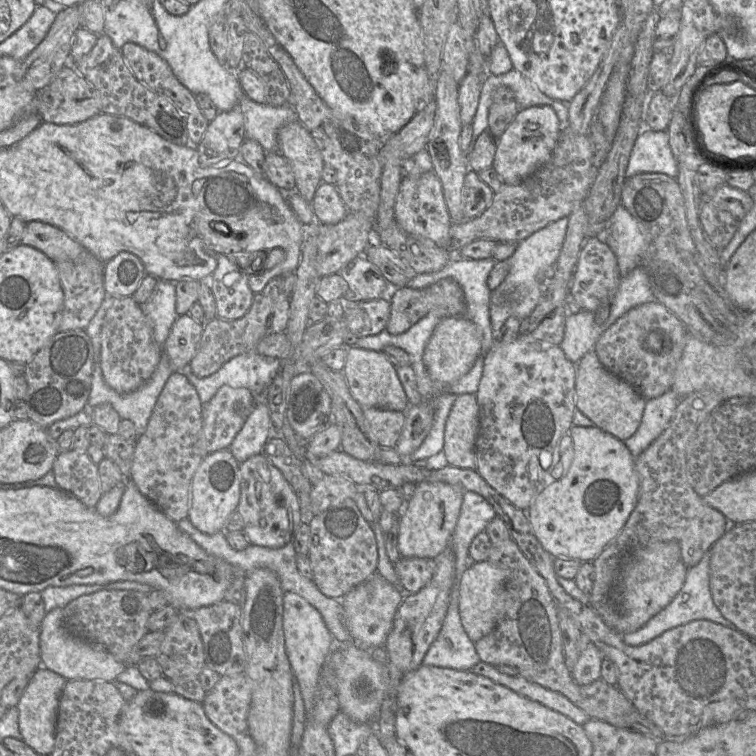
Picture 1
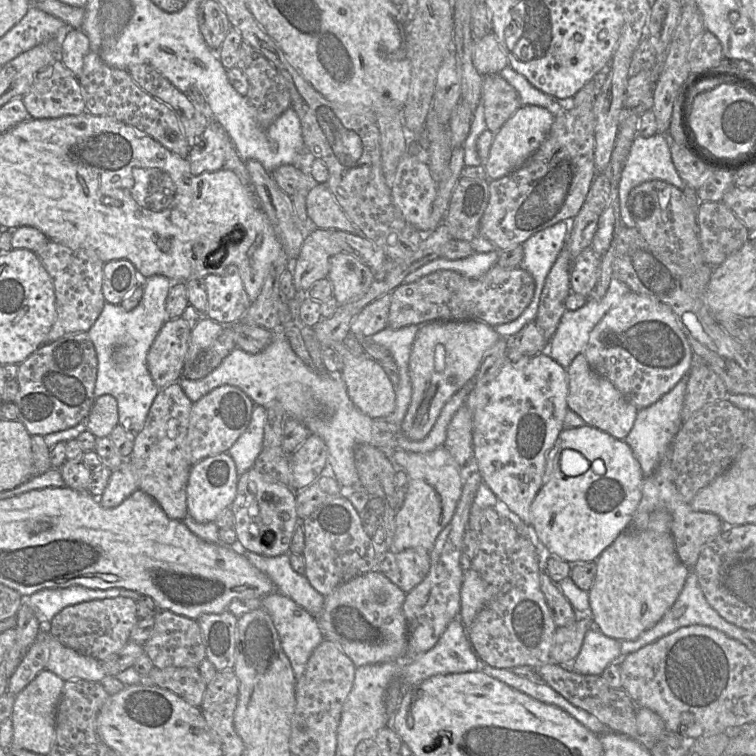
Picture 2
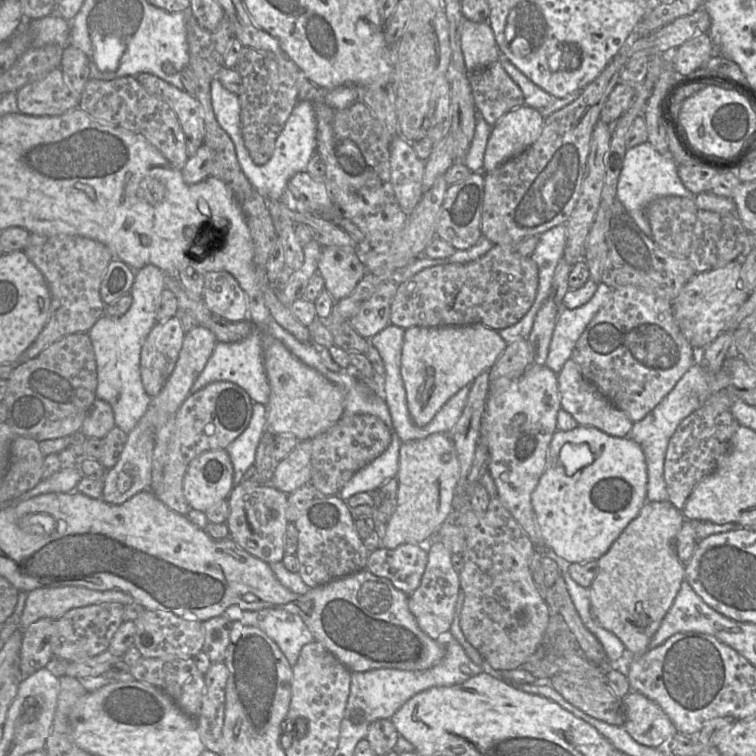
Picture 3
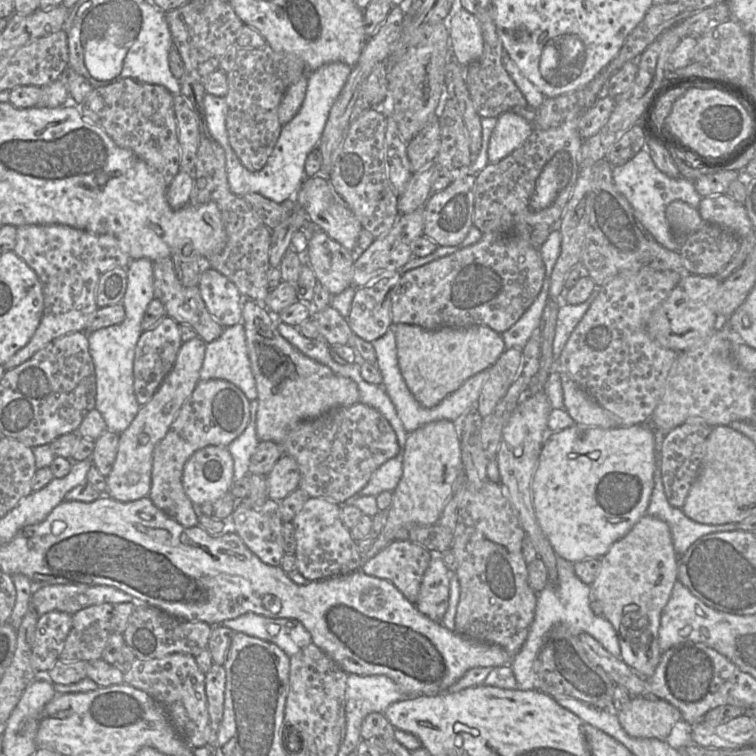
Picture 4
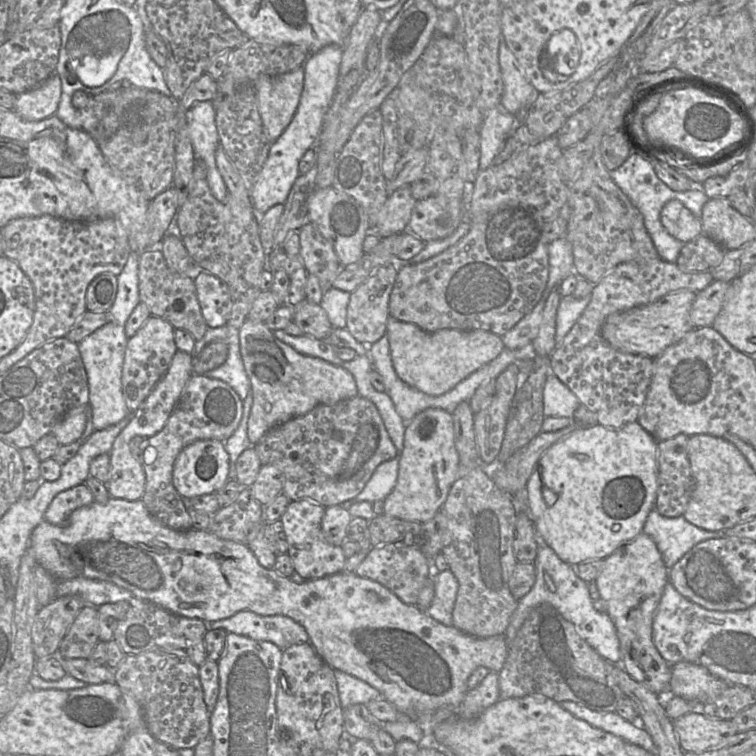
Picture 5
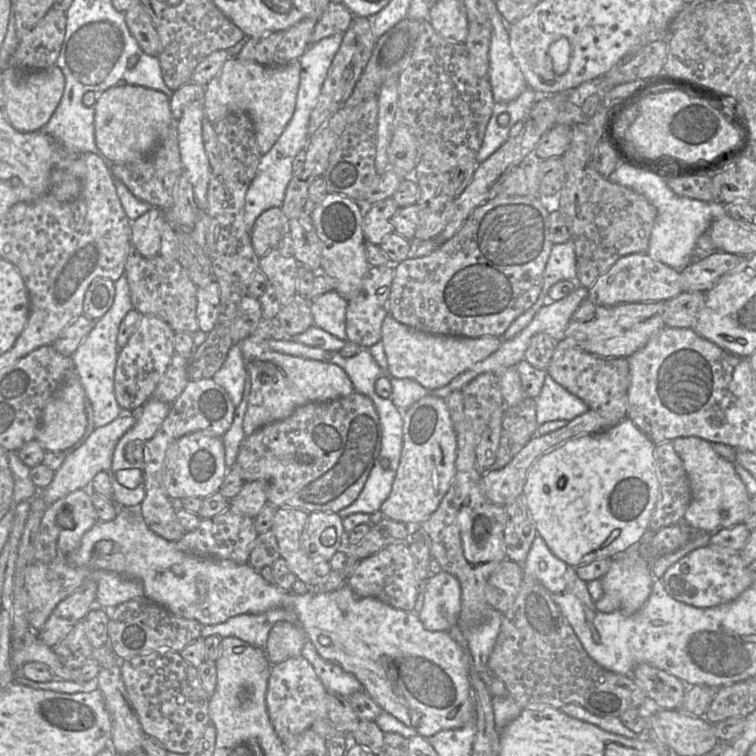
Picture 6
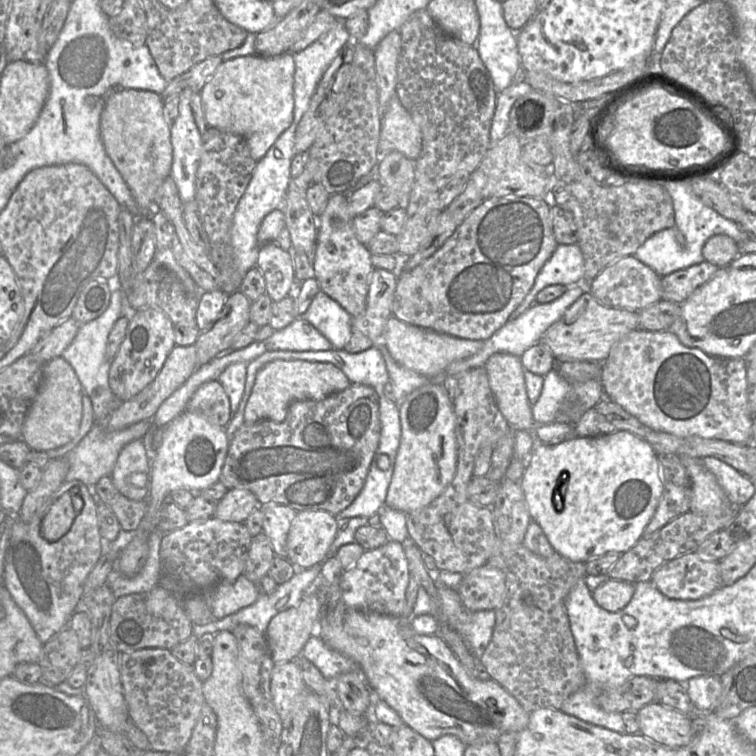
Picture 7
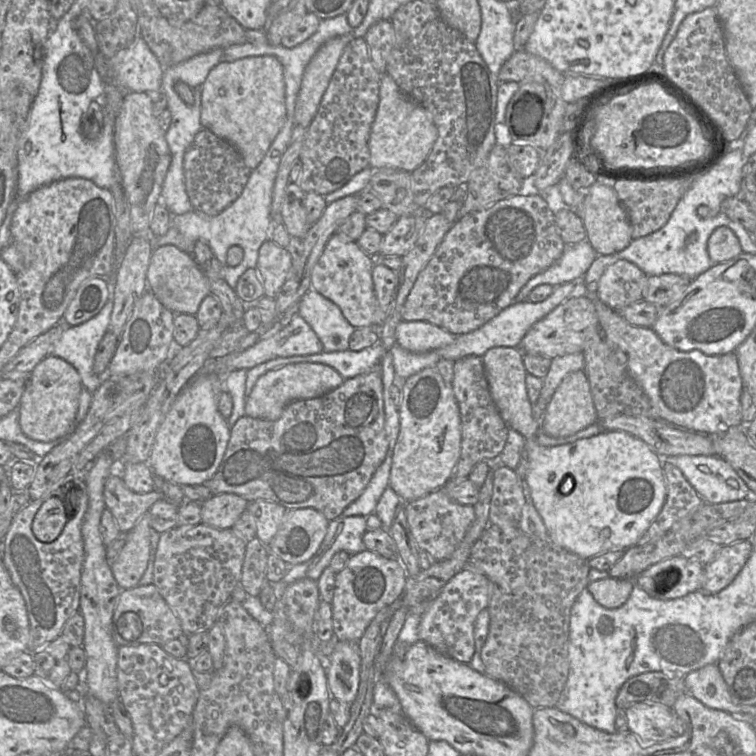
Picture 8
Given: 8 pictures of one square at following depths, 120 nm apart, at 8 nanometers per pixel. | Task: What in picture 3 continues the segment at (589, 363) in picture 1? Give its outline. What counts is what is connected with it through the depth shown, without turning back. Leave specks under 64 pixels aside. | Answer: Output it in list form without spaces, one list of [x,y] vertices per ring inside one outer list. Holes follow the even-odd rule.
[[[570,358],[566,361],[558,373],[557,380],[561,408],[568,412],[580,426],[592,426],[615,437],[629,436],[634,422],[583,377],[580,367],[574,360]]]

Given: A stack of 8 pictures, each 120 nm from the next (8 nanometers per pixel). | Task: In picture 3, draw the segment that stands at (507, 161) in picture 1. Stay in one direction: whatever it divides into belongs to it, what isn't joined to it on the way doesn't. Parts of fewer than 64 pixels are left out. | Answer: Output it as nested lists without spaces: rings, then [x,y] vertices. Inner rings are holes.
[[[515,108],[493,126],[484,154],[482,172],[487,173],[521,154],[541,135],[544,117],[534,108]]]

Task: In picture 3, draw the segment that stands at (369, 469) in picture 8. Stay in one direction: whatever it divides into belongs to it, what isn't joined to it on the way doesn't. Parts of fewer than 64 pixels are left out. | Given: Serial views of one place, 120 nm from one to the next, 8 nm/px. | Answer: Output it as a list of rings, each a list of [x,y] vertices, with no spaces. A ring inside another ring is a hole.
[[[355,414],[342,416],[326,432],[311,439],[312,476],[310,484],[325,496],[339,495],[353,475],[379,457],[390,445],[391,433],[376,416]]]

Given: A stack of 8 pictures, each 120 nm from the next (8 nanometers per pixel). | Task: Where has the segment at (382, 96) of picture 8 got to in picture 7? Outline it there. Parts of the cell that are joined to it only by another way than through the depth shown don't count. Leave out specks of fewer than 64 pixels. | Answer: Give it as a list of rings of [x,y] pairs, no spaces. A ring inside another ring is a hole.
[[[395,93],[381,116],[381,132],[378,145],[380,156],[397,151],[415,161],[422,149],[419,126],[402,106]]]

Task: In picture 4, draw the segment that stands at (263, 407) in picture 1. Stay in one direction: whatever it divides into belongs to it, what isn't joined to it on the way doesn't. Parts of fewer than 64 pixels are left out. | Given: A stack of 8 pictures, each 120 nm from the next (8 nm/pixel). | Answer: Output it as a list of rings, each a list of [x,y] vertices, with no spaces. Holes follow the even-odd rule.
[[[258,400],[250,401],[250,417],[246,429],[228,446],[228,451],[233,459],[233,483],[249,474],[250,458],[256,450],[260,440],[256,433],[256,413]]]

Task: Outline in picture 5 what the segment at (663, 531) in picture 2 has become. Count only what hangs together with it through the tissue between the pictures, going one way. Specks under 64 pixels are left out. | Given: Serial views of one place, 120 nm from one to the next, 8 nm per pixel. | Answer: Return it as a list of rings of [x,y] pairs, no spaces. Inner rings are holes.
[[[641,532],[603,559],[603,567],[595,579],[599,597],[606,602],[606,613],[617,631],[621,666],[657,695],[668,690],[671,679],[671,664],[660,655],[652,639],[653,619],[669,581],[668,571],[654,541]]]

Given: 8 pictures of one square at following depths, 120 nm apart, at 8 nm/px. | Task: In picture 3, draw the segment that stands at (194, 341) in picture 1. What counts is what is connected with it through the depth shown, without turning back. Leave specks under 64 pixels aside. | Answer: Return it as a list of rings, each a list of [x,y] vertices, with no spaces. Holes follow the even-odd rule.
[[[179,316],[158,322],[143,343],[140,355],[141,379],[146,393],[157,396],[177,363],[186,332]]]

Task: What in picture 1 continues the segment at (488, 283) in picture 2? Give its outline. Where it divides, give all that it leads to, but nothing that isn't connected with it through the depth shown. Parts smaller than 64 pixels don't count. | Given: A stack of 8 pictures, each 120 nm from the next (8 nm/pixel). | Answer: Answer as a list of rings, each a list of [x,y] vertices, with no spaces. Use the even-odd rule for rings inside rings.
[[[443,278],[421,289],[412,289],[407,286],[391,288],[387,295],[390,302],[390,315],[385,330],[391,335],[405,332],[428,313],[435,313],[434,315],[439,318],[445,318],[463,316],[465,312],[463,291],[451,278]]]

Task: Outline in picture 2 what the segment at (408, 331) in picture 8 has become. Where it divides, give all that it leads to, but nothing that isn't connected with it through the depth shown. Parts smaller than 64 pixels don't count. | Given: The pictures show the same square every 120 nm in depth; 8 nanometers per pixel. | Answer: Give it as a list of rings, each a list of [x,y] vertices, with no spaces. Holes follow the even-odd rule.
[[[431,321],[421,325],[415,335],[408,364],[412,386],[411,402],[399,431],[412,441],[425,438],[444,404],[463,385],[474,378],[484,353],[499,338],[500,336],[492,327],[481,321]],[[437,345],[441,345],[445,351],[444,368],[439,372],[434,368]]]

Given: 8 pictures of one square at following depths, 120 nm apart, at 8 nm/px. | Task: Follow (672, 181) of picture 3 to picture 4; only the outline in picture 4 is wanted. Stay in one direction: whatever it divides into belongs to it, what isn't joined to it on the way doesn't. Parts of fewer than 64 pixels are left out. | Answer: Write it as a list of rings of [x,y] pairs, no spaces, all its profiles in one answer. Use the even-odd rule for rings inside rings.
[[[643,148],[624,165],[613,166],[613,182],[616,189],[631,204],[634,215],[641,225],[660,245],[668,250],[677,251],[684,237],[678,237],[672,231],[666,219],[666,208],[671,202],[681,200],[698,209],[702,197],[697,192],[694,181],[682,176],[670,178],[657,168],[648,149]]]

